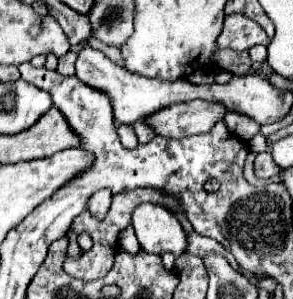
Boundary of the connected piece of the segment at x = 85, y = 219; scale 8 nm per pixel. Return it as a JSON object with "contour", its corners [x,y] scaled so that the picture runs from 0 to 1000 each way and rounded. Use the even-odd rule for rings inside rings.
{"contour":[[[468,629],[468,635],[447,635],[447,642],[392,649],[386,669],[379,669],[379,696],[372,696],[372,709],[358,716],[352,736],[324,729],[311,709],[283,709],[283,716],[270,716],[270,722],[249,736],[249,749],[242,749],[235,769],[256,776],[256,783],[297,776],[297,783],[317,796],[317,829],[304,839],[287,839],[266,870],[242,870],[225,860],[215,883],[222,910],[235,916],[235,923],[276,930],[276,936],[290,936],[290,943],[352,930],[352,923],[379,903],[386,870],[392,870],[392,849],[399,849],[399,836],[406,836],[406,783],[447,749],[447,716],[454,716],[454,702],[461,702],[474,682],[488,682],[488,676],[529,676],[529,682],[590,696],[590,702],[604,702],[618,722],[631,722],[631,702],[625,702],[625,689],[611,682],[611,669],[597,669],[590,649],[577,656],[570,642],[549,642],[549,635],[536,635],[536,629]]]}

